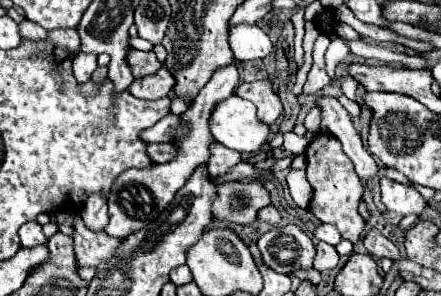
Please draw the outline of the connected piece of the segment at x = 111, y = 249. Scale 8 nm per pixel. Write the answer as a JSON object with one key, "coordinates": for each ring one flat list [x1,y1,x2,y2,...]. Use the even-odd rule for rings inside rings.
{"coordinates":[[70,212,76,216,74,224,74,254,78,268,98,266,104,260,110,260,122,240,110,238,106,232,92,232,84,226,78,212]]}

